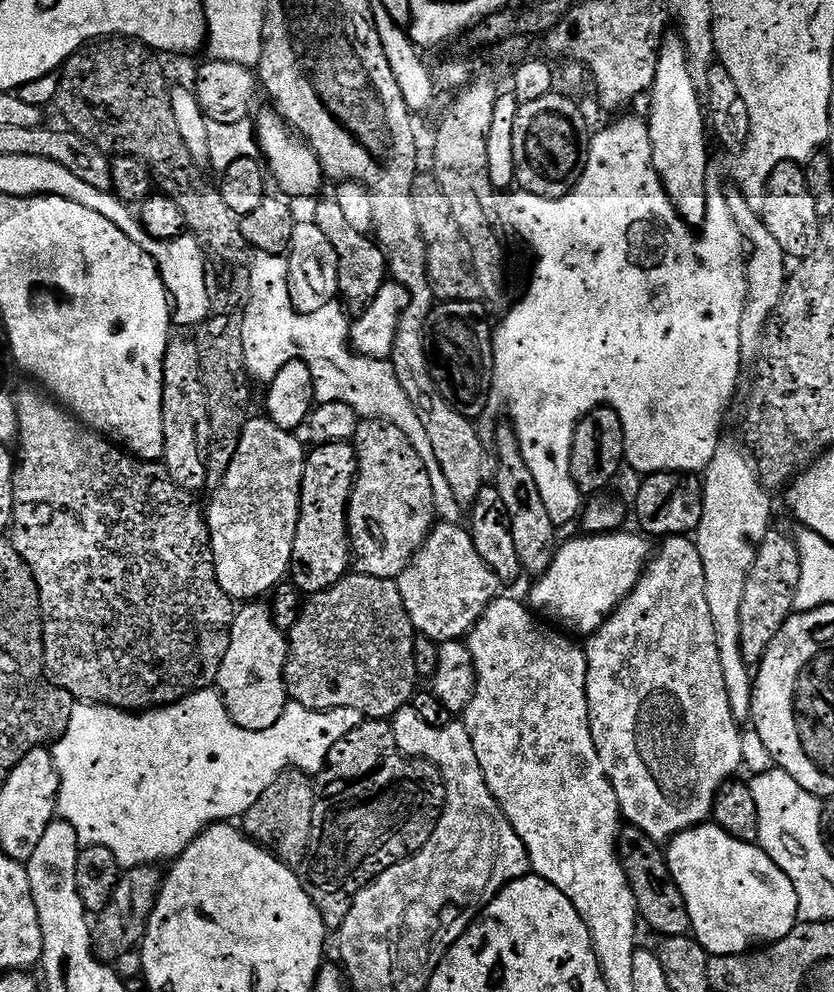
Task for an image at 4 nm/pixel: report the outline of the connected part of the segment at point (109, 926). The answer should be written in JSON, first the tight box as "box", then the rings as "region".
{"box":[92,864,162,962],"region":[[[147,864],[141,868],[127,869],[121,875],[110,902],[106,902],[106,906],[94,920],[92,947],[96,949],[96,954],[101,960],[115,962],[122,958],[122,954],[130,954],[139,949],[148,929],[148,919],[160,893],[162,883],[160,870],[159,867]]]}

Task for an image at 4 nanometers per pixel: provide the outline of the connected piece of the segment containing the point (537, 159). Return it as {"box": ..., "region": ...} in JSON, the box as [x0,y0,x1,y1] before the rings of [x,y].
{"box":[514,91,588,200],"region":[[[558,91],[546,94],[546,98],[537,98],[535,102],[519,105],[514,119],[514,166],[516,167],[515,183],[530,194],[538,194],[547,200],[560,200],[575,186],[584,173],[586,159],[586,136],[584,131],[588,124],[584,121],[584,112],[576,105],[577,101],[564,96]]]}

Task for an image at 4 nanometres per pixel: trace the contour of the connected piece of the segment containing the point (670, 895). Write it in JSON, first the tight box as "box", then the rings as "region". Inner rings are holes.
{"box":[618,826,692,938],"region":[[[628,826],[620,833],[618,855],[630,890],[634,894],[639,919],[643,923],[645,920],[654,931],[661,932],[659,935],[664,938],[689,935],[692,931],[690,914],[686,910],[682,890],[678,890],[672,880],[665,849],[642,830]]]}

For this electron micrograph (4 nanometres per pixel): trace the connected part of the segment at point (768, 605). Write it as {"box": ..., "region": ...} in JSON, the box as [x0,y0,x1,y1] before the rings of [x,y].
{"box":[742,530,802,666],"region":[[[770,530],[754,558],[750,578],[746,578],[746,590],[742,593],[742,658],[749,666],[758,666],[778,630],[794,614],[794,598],[800,585],[802,562],[798,546],[791,535]]]}

